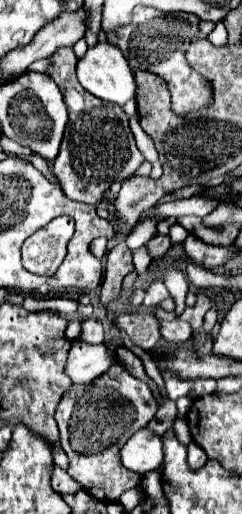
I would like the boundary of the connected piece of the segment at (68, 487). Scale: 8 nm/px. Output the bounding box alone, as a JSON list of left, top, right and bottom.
[52,467,82,495]

